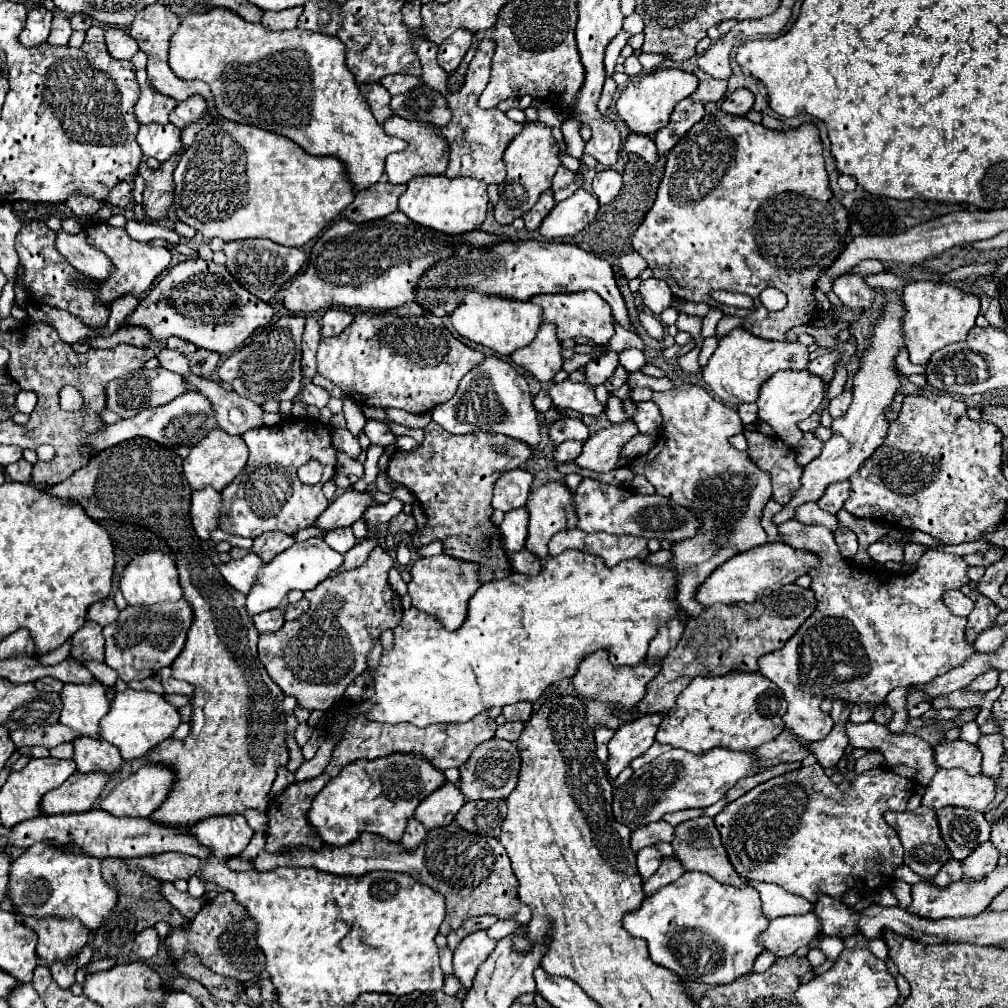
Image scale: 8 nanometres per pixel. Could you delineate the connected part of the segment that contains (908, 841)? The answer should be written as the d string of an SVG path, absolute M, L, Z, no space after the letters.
M920 806L914 812L908 812L908 810L906 812L886 812L884 820L898 832L898 838L904 846L904 864L910 866L924 880L930 880L932 876L936 876L936 872L952 858L952 854L948 852L948 846L944 844L940 836L936 810Z

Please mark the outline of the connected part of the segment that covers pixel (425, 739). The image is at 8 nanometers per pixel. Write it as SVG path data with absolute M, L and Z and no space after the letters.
M356 714L352 720L348 720L346 724L346 732L340 740L340 744L334 748L332 752L332 758L326 766L326 774L330 778L334 778L346 764L354 762L354 760L374 760L374 758L380 758L380 756L390 756L394 752L400 752L400 754L420 754L424 756L426 760L430 760L430 764L438 770L446 770L446 768L452 768L452 766L462 766L470 752L484 740L490 740L496 732L496 722L490 720L486 714L480 714L480 716L474 716L472 720L468 722L450 722L450 724L432 724L432 726L426 726L426 728L418 728L418 726L412 726L408 722L400 722L396 726L392 724L382 724L382 722L374 722L374 720L368 720L366 716L360 716Z

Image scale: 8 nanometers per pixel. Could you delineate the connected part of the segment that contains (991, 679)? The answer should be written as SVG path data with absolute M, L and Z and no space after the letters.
M984 672L980 676L976 676L976 680L972 680L972 684L968 684L970 692L988 692L992 688L998 686L998 674L1000 672Z

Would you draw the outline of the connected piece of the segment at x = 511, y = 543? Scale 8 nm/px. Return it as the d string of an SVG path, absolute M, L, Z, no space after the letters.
M516 508L506 512L504 522L500 524L502 544L508 552L518 552L524 548L526 536L528 536L528 512L526 508Z

